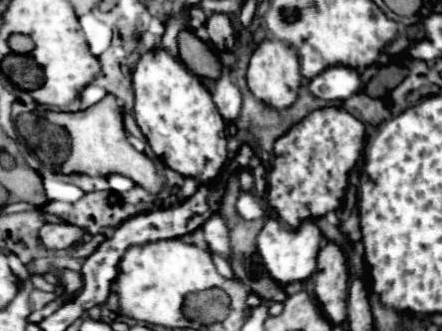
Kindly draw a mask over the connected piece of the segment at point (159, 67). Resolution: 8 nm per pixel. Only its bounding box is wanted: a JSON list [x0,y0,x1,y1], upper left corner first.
[133,48,227,182]

